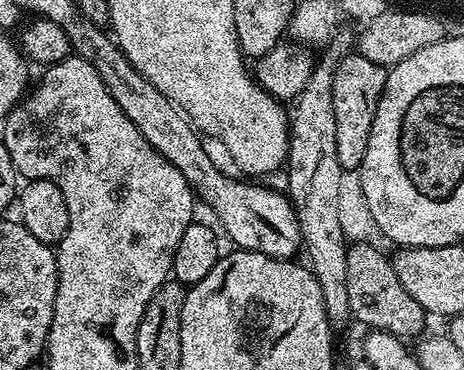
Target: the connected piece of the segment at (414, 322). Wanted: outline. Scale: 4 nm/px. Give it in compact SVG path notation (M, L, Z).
M352 243L347 246L346 290L351 316L360 320L368 331L388 333L401 339L419 338L425 332L424 309L414 303L414 298L406 292L406 287L402 287L392 266L391 256L372 244Z

